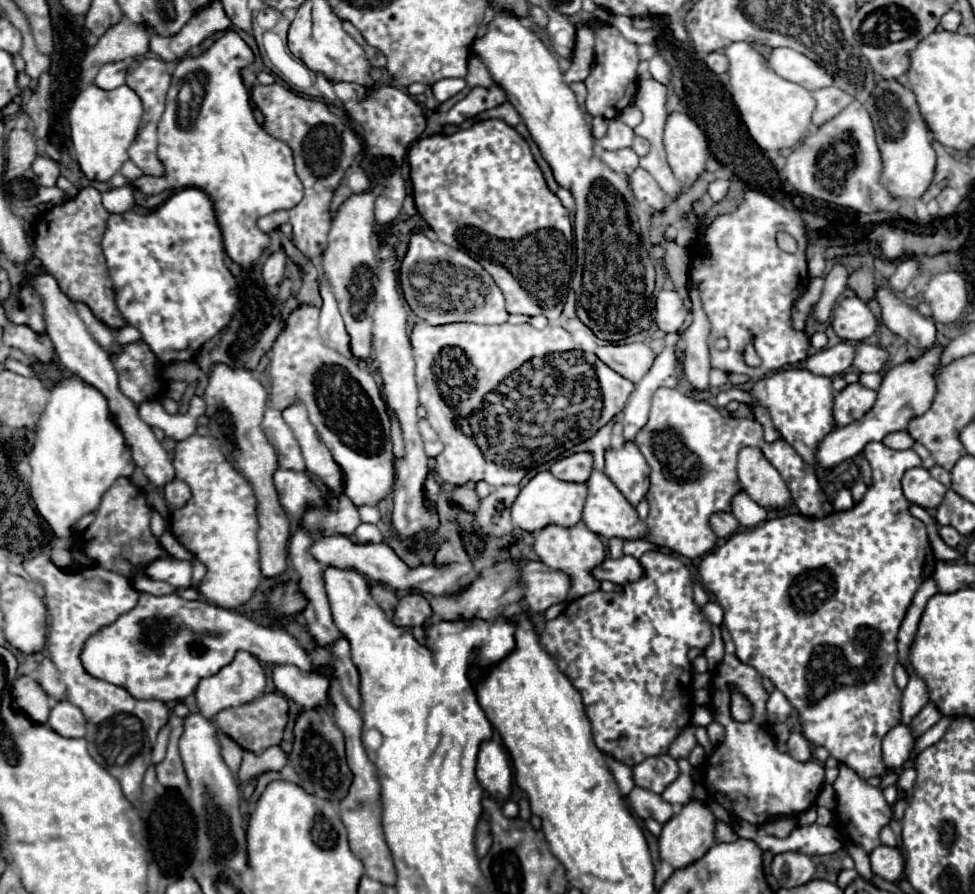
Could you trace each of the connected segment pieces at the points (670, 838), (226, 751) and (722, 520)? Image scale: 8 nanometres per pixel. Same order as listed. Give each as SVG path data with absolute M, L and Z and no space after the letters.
M689 801L681 807L681 811L663 825L663 833L659 837L659 855L663 861L667 861L673 869L685 869L697 859L701 859L713 845L713 829L715 829L715 817L713 813L699 801Z
M219 733L219 743L221 743L221 757L225 759L227 767L231 771L237 771L241 767L243 747L233 743L233 739L229 739L229 735L225 735L225 733Z
M721 511L717 515L711 515L709 525L713 527L713 531L715 531L717 537L729 537L729 535L733 535L739 529L737 519L731 513L727 513L727 511Z

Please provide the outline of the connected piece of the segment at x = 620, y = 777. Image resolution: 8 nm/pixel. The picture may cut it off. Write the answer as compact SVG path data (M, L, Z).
M607 755L607 765L609 765L609 769L611 769L611 773L613 773L613 777L615 777L615 781L617 781L619 789L621 789L621 793L627 795L635 787L633 777L631 777L631 769L625 763L613 759L611 755Z

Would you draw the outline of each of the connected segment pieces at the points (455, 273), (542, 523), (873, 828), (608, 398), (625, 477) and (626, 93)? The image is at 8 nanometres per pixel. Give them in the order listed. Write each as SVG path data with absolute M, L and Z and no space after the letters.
M413 233L409 241L409 251L401 263L401 287L415 315L431 325L459 321L497 325L509 317L501 289L475 259L441 241L431 241L423 233Z
M541 471L521 489L519 497L515 499L515 503L511 507L511 519L519 529L523 529L527 533L541 531L541 527L547 527L547 525L573 527L581 521L585 497L587 497L585 483L559 481L549 471Z
M841 765L839 777L833 783L833 789L835 789L835 795L837 795L837 807L835 807L837 821L847 829L849 839L853 843L863 847L865 853L871 853L875 847L881 845L879 833L891 821L891 807L887 805L883 793L877 787L867 785L853 769L849 769L845 765Z
M601 361L601 363L593 363L593 367L595 367L595 371L597 371L597 379L599 379L599 383L601 383L603 411L601 411L601 417L597 419L597 423L591 425L591 429L589 429L589 433L583 437L583 441L589 439L589 437L593 437L593 435L595 435L603 425L607 425L617 413L621 413L623 407L627 405L629 393L635 389L635 385L633 385L629 379L617 375L617 373L615 373L611 367L607 367L603 361Z
M625 443L623 449L607 449L605 475L633 507L637 507L649 491L649 465L635 443Z
M595 25L595 69L585 79L587 85L587 111L593 117L613 119L617 117L635 97L637 91L637 45L629 43L613 25Z

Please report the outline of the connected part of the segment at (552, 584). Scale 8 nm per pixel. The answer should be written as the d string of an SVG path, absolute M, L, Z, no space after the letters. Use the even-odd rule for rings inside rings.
M541 561L519 563L521 583L525 583L525 605L535 611L547 611L551 605L563 603L569 591L569 577L561 571L553 571Z

